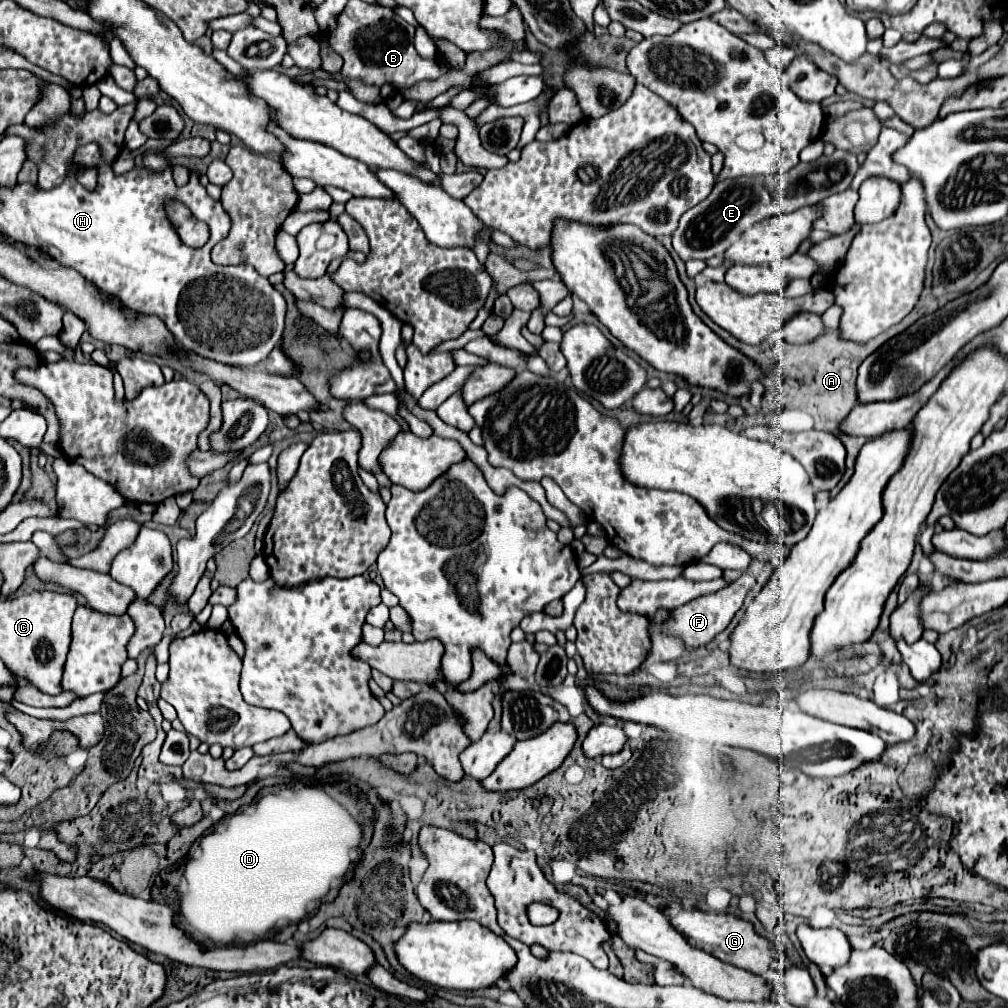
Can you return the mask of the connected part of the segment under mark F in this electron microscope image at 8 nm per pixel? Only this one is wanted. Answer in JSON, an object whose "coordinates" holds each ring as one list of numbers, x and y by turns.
{"coordinates":[[741,576,737,578,735,582,731,582,727,588,715,592,715,594,707,594,707,596,701,596,697,600,691,600,679,608,673,610,673,620,663,624,663,626,651,626,651,634,655,634,657,630,661,632,667,632,667,634,675,634,679,638,683,638,683,642,689,646,689,648,699,648,699,646,705,646,709,644,719,632,723,632,729,622,733,620,733,616,737,614,737,610,743,606,743,600,749,592,749,588,753,586,753,578,751,576]]}

